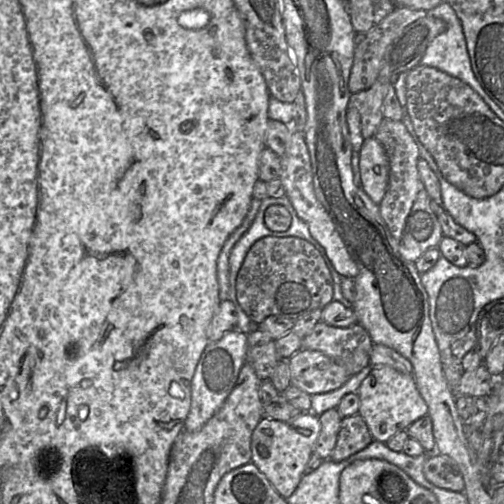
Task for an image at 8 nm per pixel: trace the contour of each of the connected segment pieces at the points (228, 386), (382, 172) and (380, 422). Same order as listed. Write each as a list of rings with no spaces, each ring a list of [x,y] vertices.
[[[238,329],[225,333],[218,341],[205,347],[191,381],[191,406],[185,420],[185,429],[199,430],[219,410],[234,388],[241,368],[246,363],[248,334]]]
[[[370,137],[364,139],[359,154],[360,186],[371,200],[379,205],[389,180],[387,153],[375,137]]]
[[[389,366],[372,367],[357,392],[360,399],[359,413],[374,441],[386,443],[413,422],[428,415],[428,406],[420,395],[413,375],[407,375]]]

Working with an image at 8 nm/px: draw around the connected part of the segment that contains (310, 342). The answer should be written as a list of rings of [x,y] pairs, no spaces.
[[[320,321],[314,326],[309,335],[302,338],[301,349],[322,352],[352,376],[370,365],[370,353],[373,345],[374,343],[368,332],[358,322],[350,327],[340,328]]]

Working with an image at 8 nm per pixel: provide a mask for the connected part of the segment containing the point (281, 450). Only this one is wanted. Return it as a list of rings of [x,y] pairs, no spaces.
[[[312,411],[302,412],[286,422],[264,416],[254,429],[251,437],[251,462],[267,477],[284,499],[294,493],[305,474],[305,468],[314,453],[320,430],[319,416]]]

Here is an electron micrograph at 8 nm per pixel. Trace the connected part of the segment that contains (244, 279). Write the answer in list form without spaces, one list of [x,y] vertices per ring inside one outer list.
[[[267,236],[248,251],[236,282],[239,304],[250,320],[262,323],[268,316],[297,320],[333,300],[333,281],[320,252],[310,242],[290,236]]]

